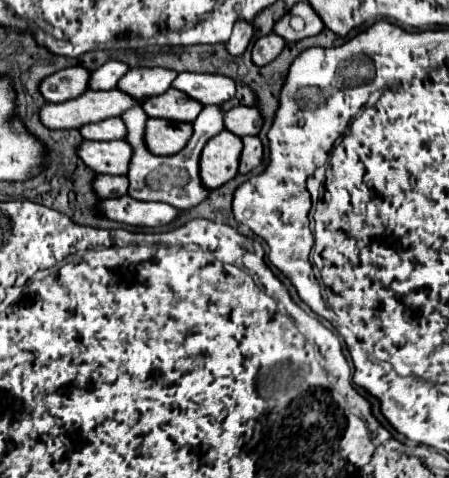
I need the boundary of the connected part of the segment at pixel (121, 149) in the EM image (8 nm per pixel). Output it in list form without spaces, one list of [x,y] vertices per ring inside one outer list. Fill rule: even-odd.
[[[85,140],[77,148],[77,156],[87,168],[97,174],[127,174],[127,160],[131,160],[131,146],[123,140],[91,142]]]

